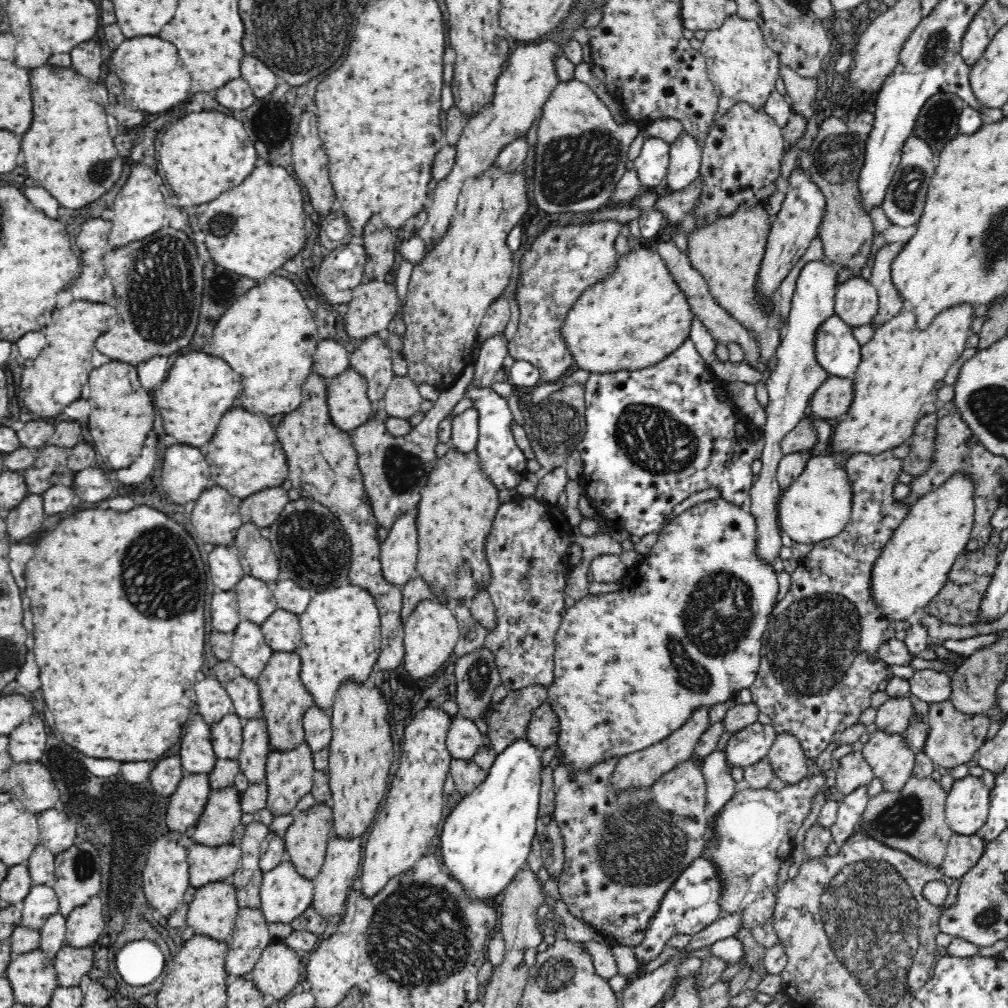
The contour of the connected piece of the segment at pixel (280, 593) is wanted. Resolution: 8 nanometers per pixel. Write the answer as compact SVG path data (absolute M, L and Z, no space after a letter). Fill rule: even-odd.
M278 580L268 585L275 596L277 609L294 615L302 615L312 600L310 592L298 586L293 580Z

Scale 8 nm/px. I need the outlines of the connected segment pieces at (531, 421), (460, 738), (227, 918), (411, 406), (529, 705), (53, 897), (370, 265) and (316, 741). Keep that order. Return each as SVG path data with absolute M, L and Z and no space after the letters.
M572 384L552 392L537 404L530 403L525 411L524 419L525 424L522 427L535 452L535 459L542 466L542 473L550 473L567 462L570 453L584 438L587 426L585 421L585 386Z
M458 715L452 720L446 743L453 759L471 760L483 746L482 733L475 721Z
M225 880L208 883L197 889L189 904L187 926L192 926L195 934L226 942L240 909L233 884Z
M395 376L384 394L381 406L387 416L409 419L420 411L423 398L418 385L408 376Z
M531 685L521 690L508 691L508 695L492 706L485 716L491 747L500 754L514 740L526 735L534 710L547 700L547 688Z
M32 885L21 906L22 922L25 927L39 929L48 916L59 912L59 901L52 885Z
M380 215L370 218L370 222L364 226L362 236L367 258L365 274L370 280L383 279L392 271L394 260L398 256L399 241L382 222Z
M311 706L303 716L303 731L305 742L312 753L328 748L332 738L331 718L328 710L324 712L318 706Z

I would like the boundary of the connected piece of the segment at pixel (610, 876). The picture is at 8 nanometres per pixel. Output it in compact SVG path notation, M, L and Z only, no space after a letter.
M693 758L680 763L676 768L663 774L651 787L640 787L639 789L630 787L623 793L616 793L616 789L612 789L610 778L612 778L618 762L619 759L606 760L603 763L596 763L594 767L583 771L572 771L570 767L559 764L553 770L553 787L555 790L555 811L553 815L565 844L564 868L559 876L558 889L560 890L560 895L562 895L562 900L576 918L585 920L594 929L608 936L615 944L634 947L644 940L648 922L656 914L656 910L658 910L658 906L660 906L660 902L664 899L666 892L672 888L672 884L675 884L680 874L690 866L692 860L696 860L696 858L703 855L704 844L706 844L706 825L708 824L708 819L704 816L704 807L708 803L707 786L702 776L702 762L700 759Z

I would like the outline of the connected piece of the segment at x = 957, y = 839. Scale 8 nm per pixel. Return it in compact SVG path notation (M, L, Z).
M954 833L948 841L941 871L950 878L962 878L980 860L985 849L982 837Z

